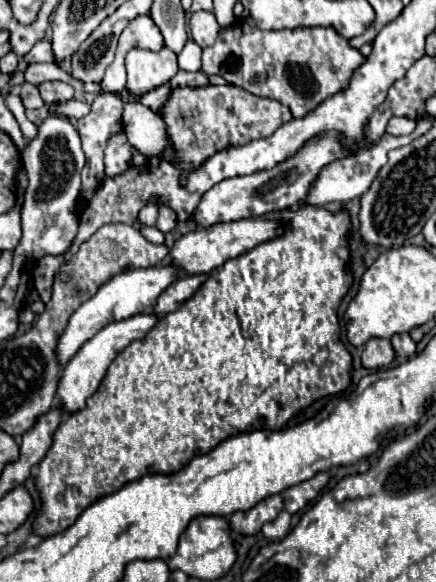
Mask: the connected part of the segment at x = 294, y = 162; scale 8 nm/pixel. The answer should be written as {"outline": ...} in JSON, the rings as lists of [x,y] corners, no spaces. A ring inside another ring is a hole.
{"outline":[[[326,130],[322,134],[316,134],[310,138],[294,156],[290,156],[286,162],[276,164],[270,170],[262,170],[250,176],[236,176],[222,180],[210,192],[206,192],[194,210],[192,220],[198,222],[198,226],[212,226],[216,222],[234,222],[244,218],[258,218],[264,214],[274,214],[278,210],[298,206],[306,194],[310,192],[312,184],[320,176],[320,172],[346,156],[354,154],[354,148],[348,148],[342,144],[342,132],[338,130]]]}

